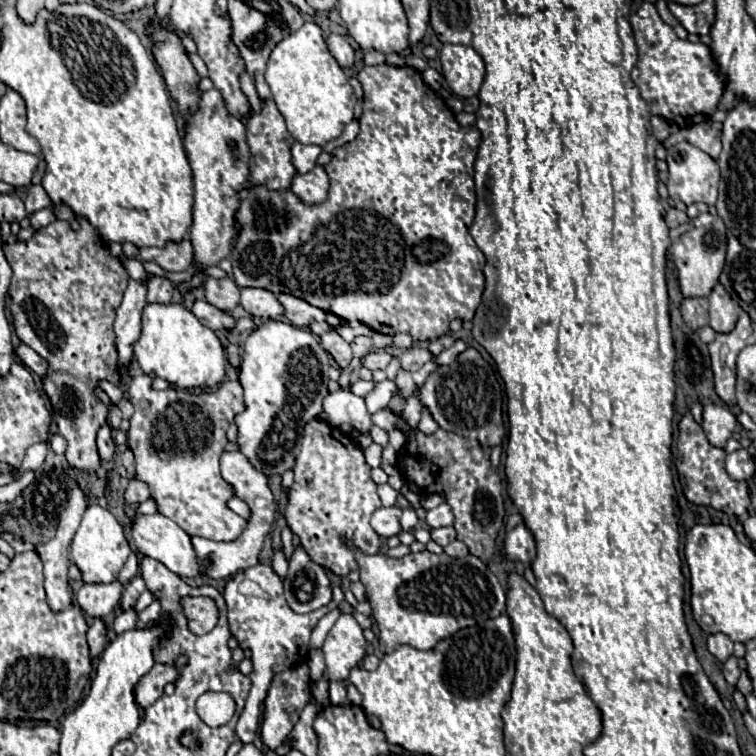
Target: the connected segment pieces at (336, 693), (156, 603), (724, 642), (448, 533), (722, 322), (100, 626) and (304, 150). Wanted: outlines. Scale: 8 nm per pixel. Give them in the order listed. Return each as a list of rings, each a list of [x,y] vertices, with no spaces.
[[[330,681],[330,701],[334,705],[342,705],[346,701],[346,689],[348,689],[350,681]]]
[[[154,595],[152,603],[150,603],[144,611],[138,613],[138,619],[140,619],[140,621],[138,621],[136,627],[140,627],[140,625],[148,625],[148,621],[154,621],[158,615],[160,615],[160,599]]]
[[[714,633],[708,635],[708,651],[718,659],[718,661],[726,661],[732,655],[732,641],[730,637],[724,637],[724,633]]]
[[[438,527],[438,529],[432,529],[430,533],[432,533],[432,541],[436,541],[442,547],[448,545],[448,543],[452,543],[456,539],[454,527]]]
[[[718,283],[712,289],[708,301],[710,301],[710,327],[716,333],[728,333],[728,331],[732,331],[734,325],[736,325],[740,307],[736,305],[736,301],[732,301],[728,291]]]
[[[94,619],[92,627],[88,629],[88,645],[90,645],[90,653],[92,657],[100,655],[104,651],[104,645],[106,645],[106,625],[102,619]]]
[[[294,143],[292,145],[292,163],[298,173],[306,173],[314,169],[318,155],[322,153],[320,145],[304,145],[304,143]]]

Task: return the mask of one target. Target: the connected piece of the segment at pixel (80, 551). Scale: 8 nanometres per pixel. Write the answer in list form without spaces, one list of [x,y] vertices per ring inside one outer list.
[[[90,503],[82,517],[82,523],[72,539],[72,547],[70,547],[70,559],[82,571],[82,581],[84,583],[114,581],[118,571],[126,563],[128,553],[130,553],[130,547],[122,533],[122,525],[116,521],[116,517],[108,509],[100,507],[98,503]]]

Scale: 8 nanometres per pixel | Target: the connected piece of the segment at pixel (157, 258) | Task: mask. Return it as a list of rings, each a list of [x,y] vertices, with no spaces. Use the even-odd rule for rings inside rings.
[[[186,237],[182,241],[168,241],[166,247],[144,247],[138,255],[140,261],[154,261],[164,271],[184,271],[194,261],[192,241]]]

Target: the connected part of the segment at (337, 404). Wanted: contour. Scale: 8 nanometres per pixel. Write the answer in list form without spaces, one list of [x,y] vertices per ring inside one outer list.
[[[338,389],[334,393],[328,393],[324,397],[324,413],[328,415],[328,421],[334,427],[348,423],[360,433],[368,433],[372,427],[364,399],[354,395],[350,389]]]

